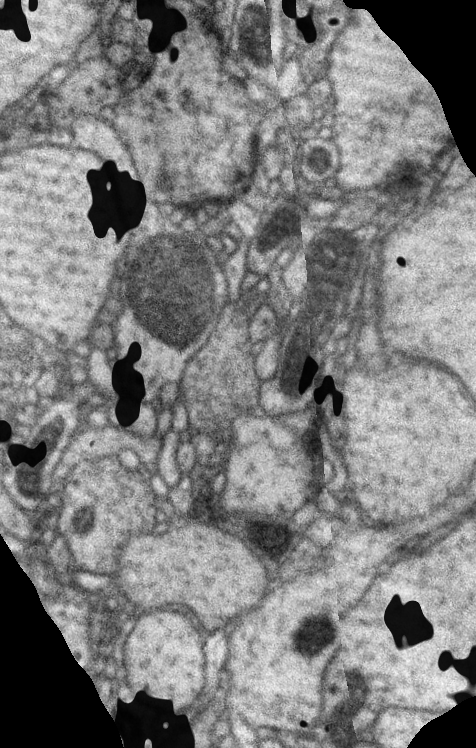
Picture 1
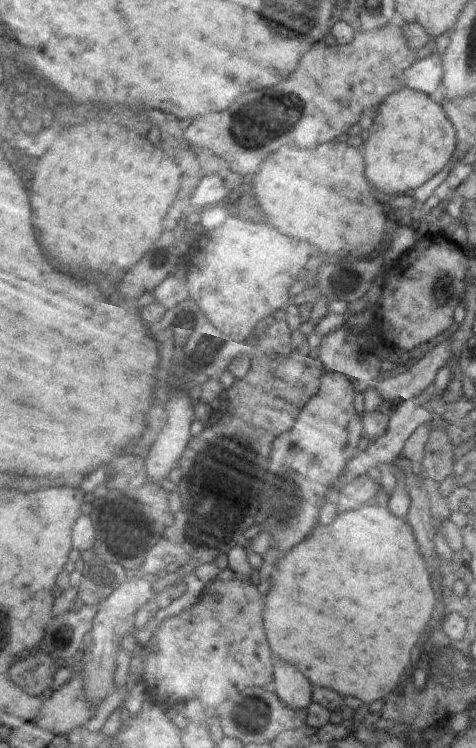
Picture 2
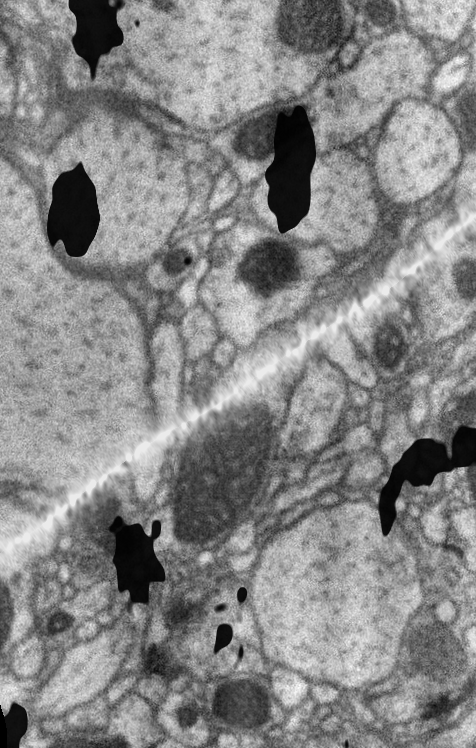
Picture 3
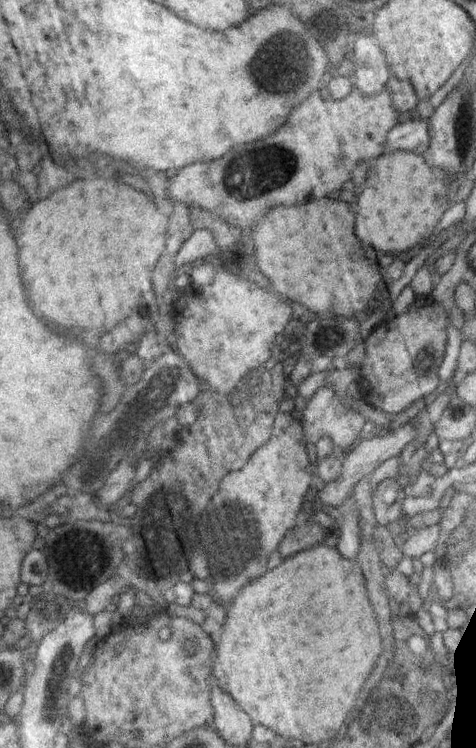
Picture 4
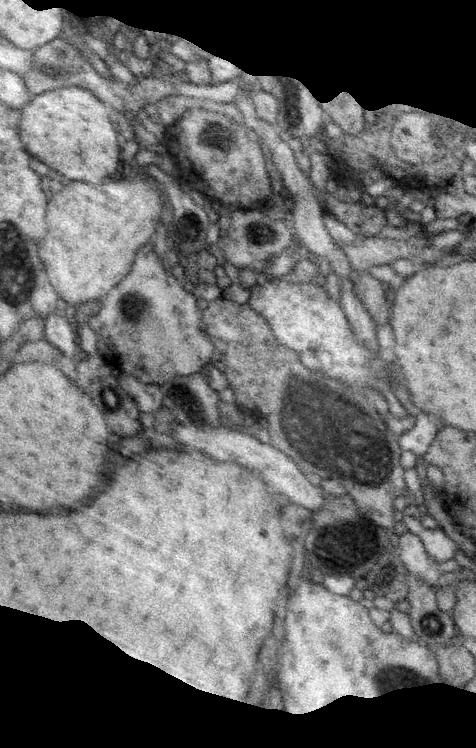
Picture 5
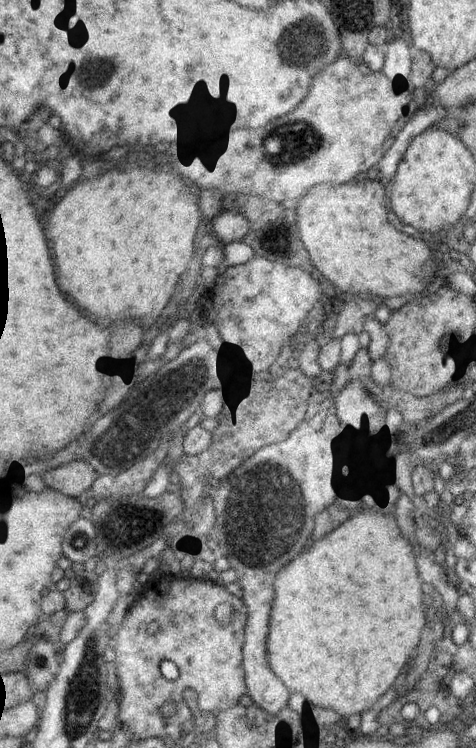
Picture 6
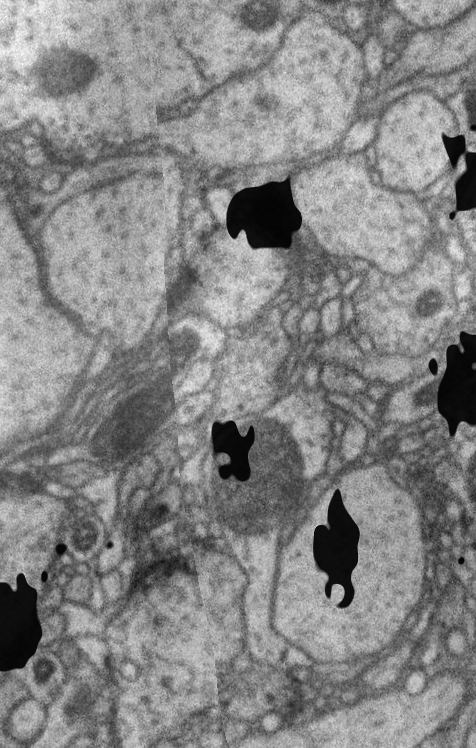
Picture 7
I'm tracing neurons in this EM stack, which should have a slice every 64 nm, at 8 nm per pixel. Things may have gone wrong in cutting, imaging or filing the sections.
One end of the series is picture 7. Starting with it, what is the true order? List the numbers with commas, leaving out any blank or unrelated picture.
7, 1, 6, 4, 2, 5, 3

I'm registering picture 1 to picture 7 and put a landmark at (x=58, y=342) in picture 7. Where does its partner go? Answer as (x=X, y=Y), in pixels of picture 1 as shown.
(x=421, y=328)

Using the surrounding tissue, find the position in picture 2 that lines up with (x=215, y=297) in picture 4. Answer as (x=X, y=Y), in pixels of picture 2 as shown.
(x=226, y=245)

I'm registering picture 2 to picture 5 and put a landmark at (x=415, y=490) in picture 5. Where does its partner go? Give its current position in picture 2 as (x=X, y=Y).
(x=191, y=582)

